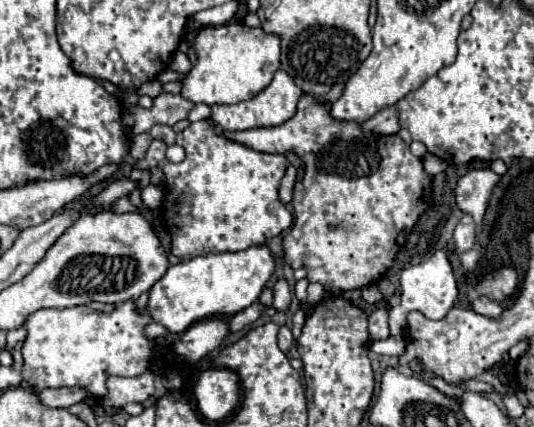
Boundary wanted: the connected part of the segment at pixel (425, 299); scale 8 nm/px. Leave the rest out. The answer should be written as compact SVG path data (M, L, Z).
M437 251L431 259L415 265L415 267L407 267L401 273L401 305L393 307L389 311L389 330L392 336L401 336L406 329L406 319L411 311L419 311L423 313L427 319L443 319L449 309L455 305L458 298L458 286L455 279L453 269L445 251Z

